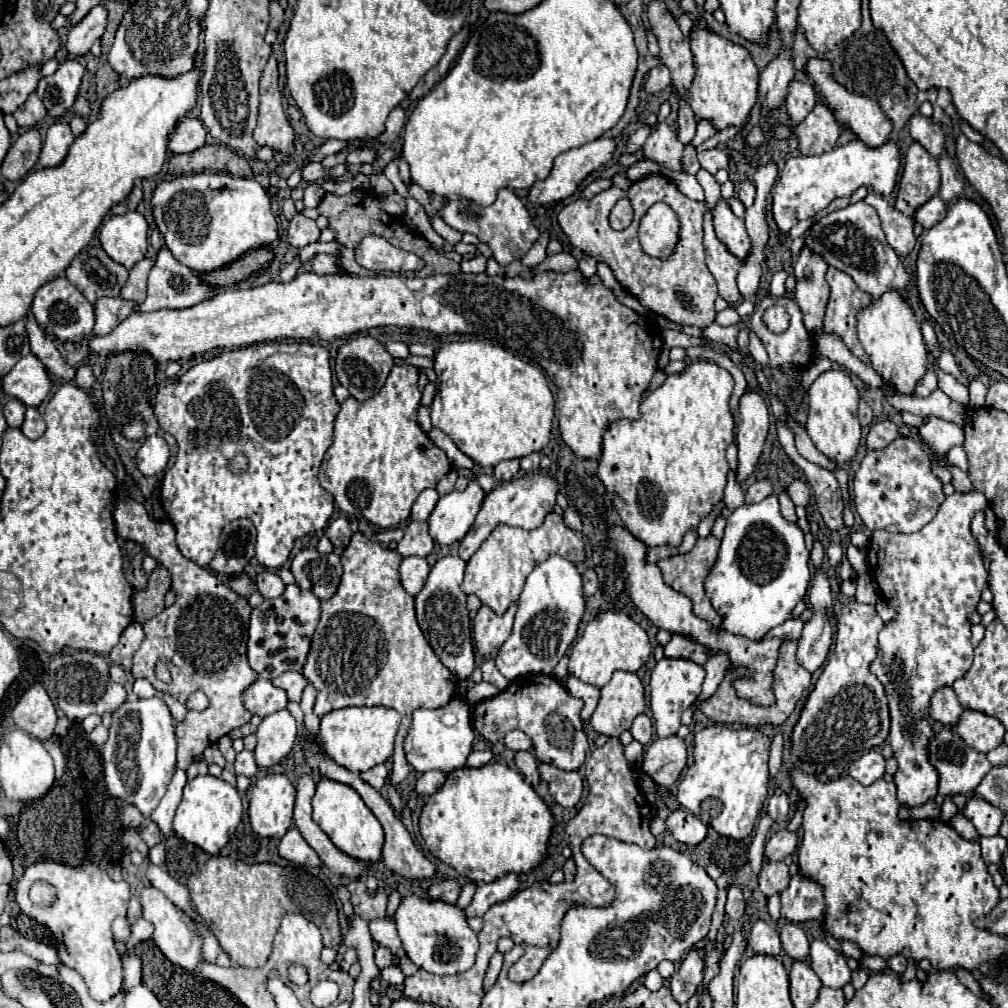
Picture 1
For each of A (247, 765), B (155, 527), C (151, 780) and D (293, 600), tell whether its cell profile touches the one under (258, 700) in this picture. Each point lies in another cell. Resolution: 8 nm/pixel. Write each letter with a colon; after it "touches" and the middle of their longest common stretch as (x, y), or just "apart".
A: apart
B: touches (242, 697)
C: apart
D: touches (265, 678)

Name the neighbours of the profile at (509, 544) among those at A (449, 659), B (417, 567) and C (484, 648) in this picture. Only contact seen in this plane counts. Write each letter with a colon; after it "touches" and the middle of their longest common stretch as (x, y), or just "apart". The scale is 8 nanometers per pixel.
A: touches (462, 579)
B: apart
C: touches (495, 611)

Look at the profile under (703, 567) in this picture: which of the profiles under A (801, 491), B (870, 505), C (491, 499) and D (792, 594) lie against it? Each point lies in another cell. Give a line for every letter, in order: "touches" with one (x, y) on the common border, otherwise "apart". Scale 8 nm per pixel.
A: apart
B: apart
C: apart
D: touches (705, 590)

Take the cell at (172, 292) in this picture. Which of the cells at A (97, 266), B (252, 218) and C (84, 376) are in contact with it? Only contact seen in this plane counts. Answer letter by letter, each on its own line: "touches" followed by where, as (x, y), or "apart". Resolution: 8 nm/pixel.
A: apart
B: touches (179, 261)
C: apart

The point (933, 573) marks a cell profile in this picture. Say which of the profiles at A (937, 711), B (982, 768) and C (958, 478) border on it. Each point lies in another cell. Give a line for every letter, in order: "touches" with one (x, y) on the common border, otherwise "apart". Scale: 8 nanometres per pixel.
A: touches (933, 694)
B: touches (933, 764)
C: touches (964, 492)

